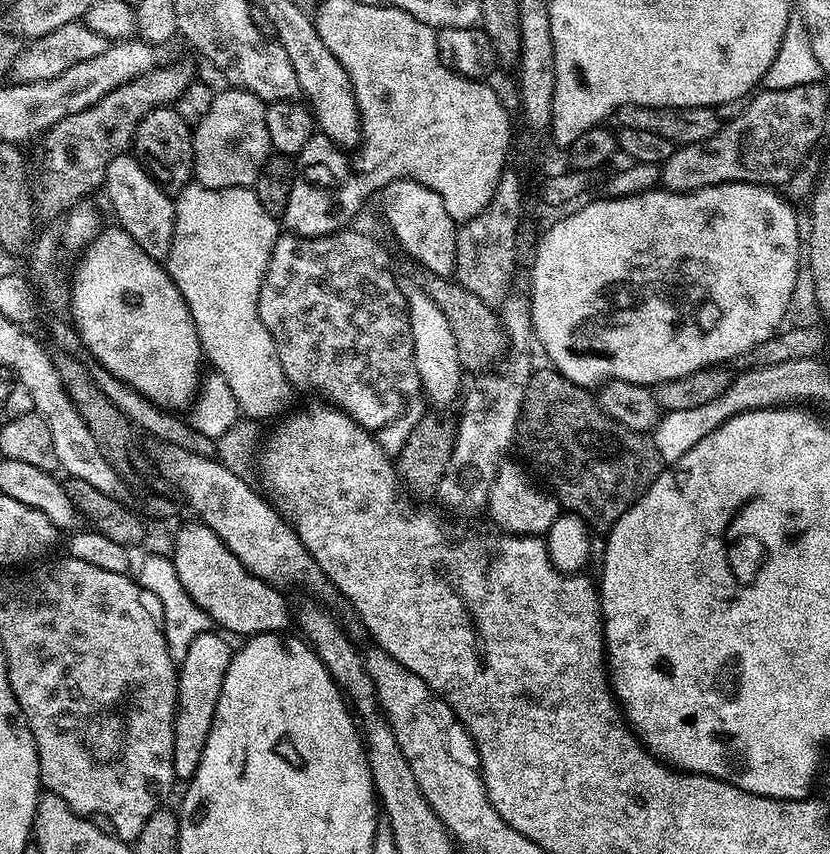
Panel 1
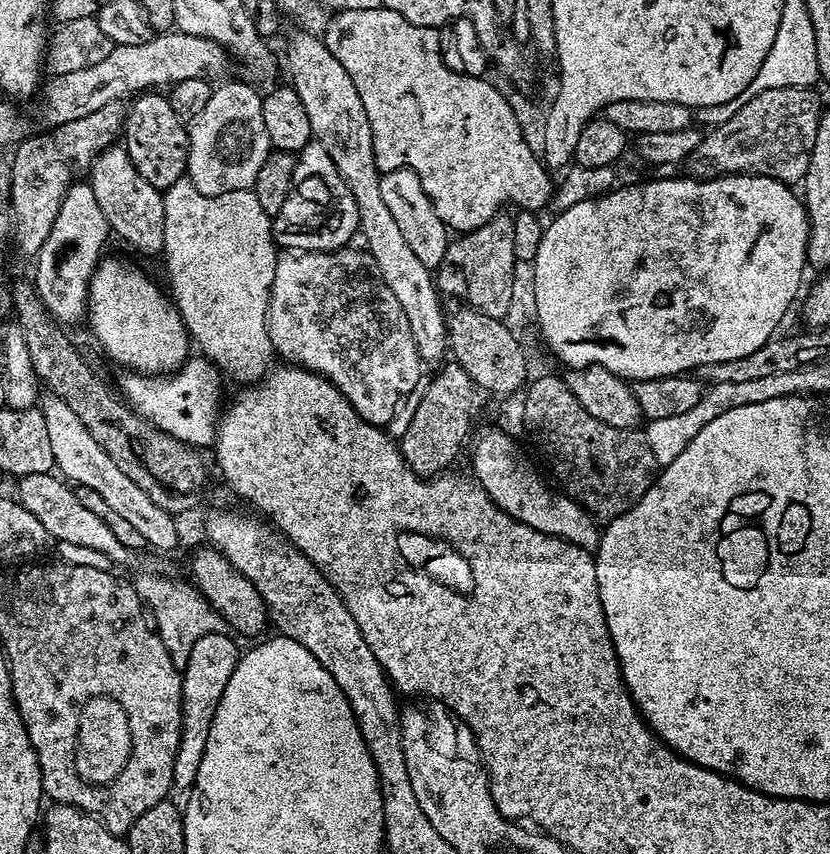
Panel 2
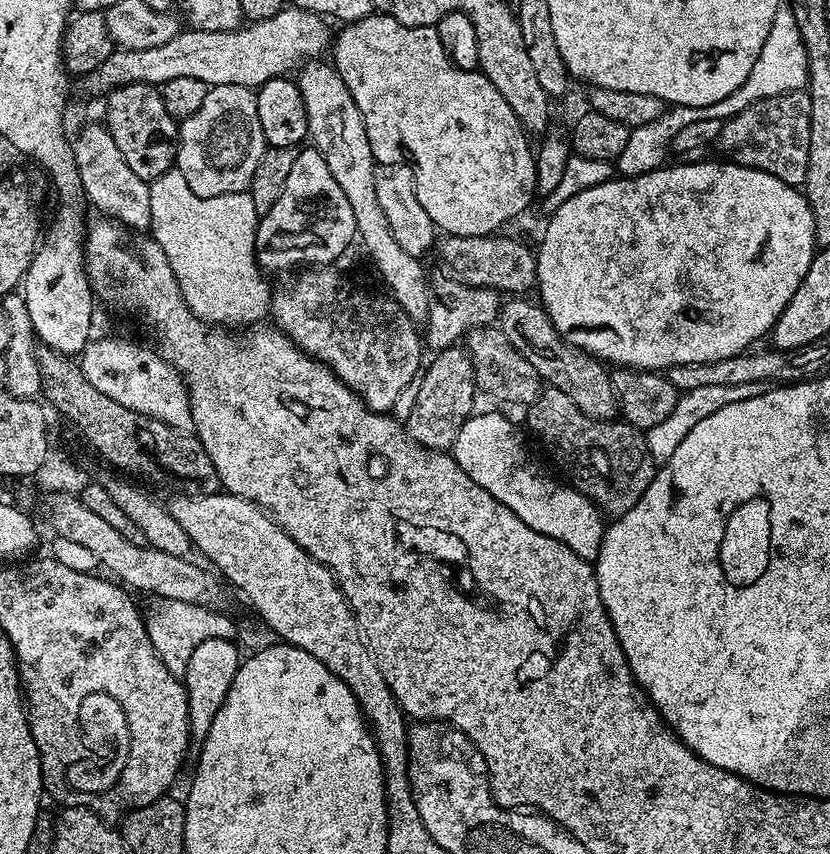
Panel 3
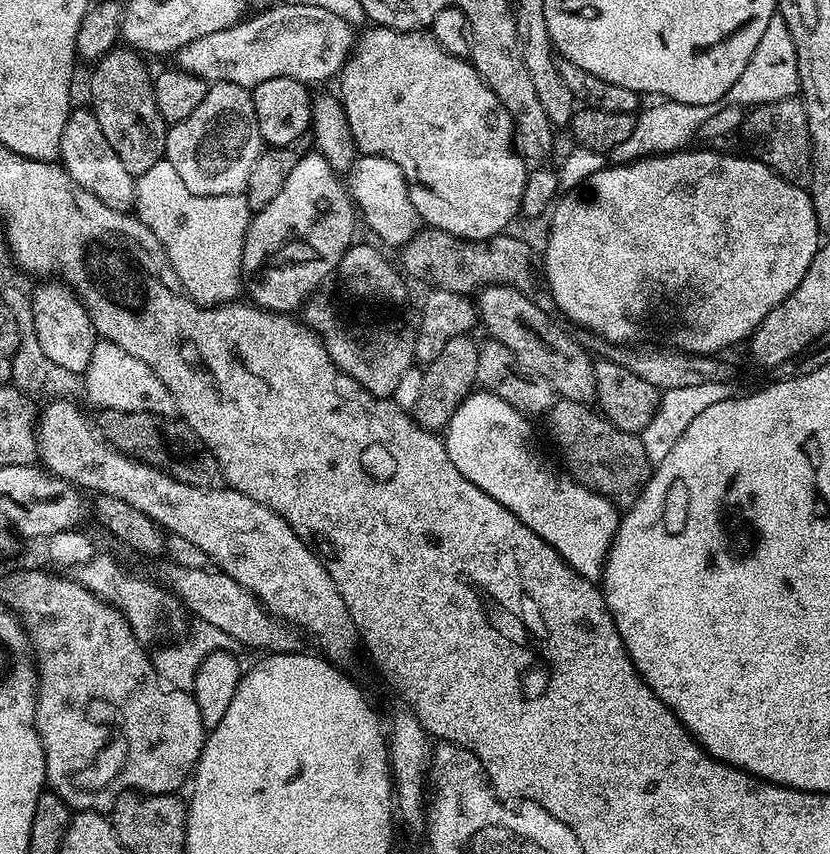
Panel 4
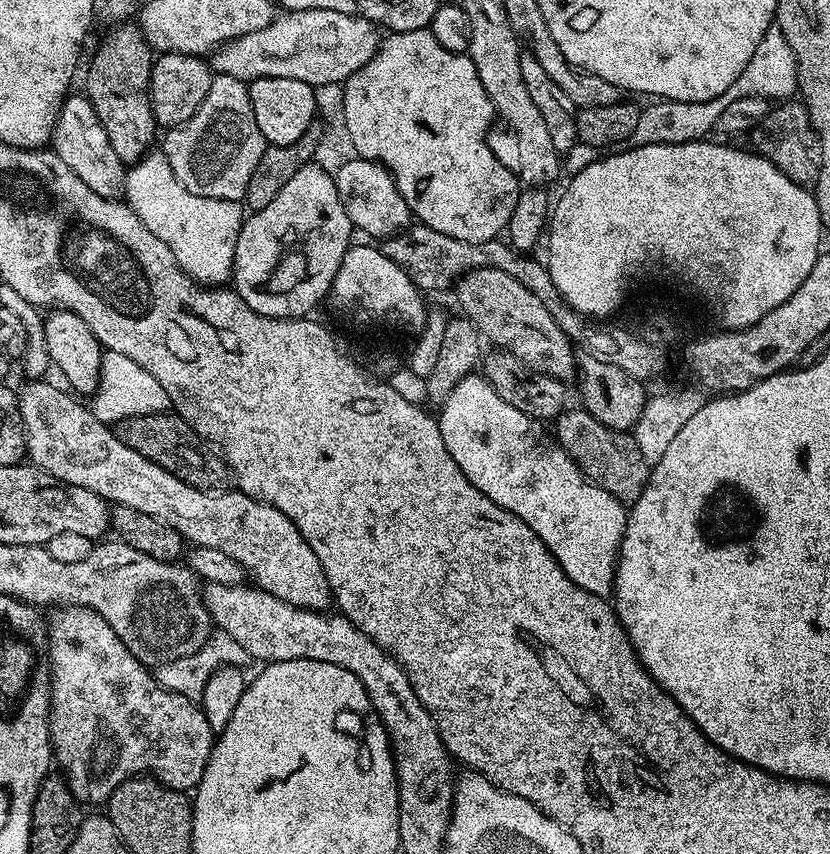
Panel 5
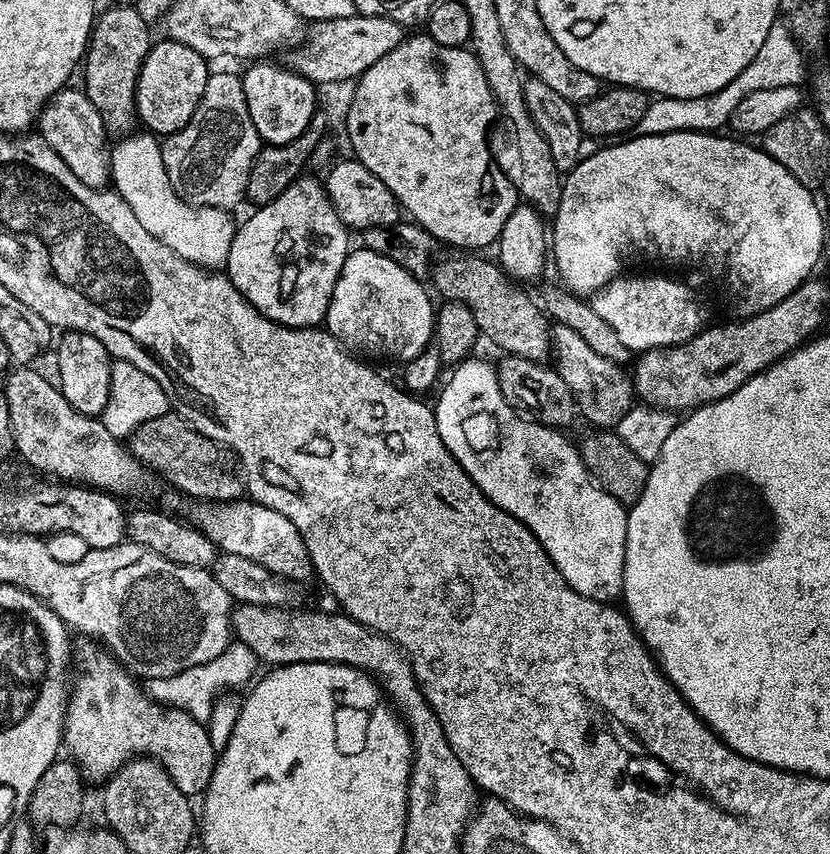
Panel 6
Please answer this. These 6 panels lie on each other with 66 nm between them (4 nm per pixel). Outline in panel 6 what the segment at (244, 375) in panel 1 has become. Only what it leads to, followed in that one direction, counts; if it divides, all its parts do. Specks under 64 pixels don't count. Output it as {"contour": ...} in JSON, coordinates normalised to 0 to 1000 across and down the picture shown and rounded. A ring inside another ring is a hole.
{"contour":[[[169,152],[141,164],[145,165],[141,169],[139,165],[133,173],[133,211],[137,224],[161,246],[166,260],[195,288],[205,288],[224,307],[252,316],[269,315],[287,266],[286,259],[280,259],[281,249],[273,244],[237,244],[223,237],[210,218],[205,218],[205,204],[200,204],[200,190],[195,190],[195,169],[187,158]]]}

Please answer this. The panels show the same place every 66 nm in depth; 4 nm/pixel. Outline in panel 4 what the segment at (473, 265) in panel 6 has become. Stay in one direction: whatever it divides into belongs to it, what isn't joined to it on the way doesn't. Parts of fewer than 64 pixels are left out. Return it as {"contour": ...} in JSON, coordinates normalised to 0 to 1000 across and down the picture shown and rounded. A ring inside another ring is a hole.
{"contour":[[[589,333],[588,336],[578,338],[576,343],[578,350],[578,375],[588,383],[587,392],[592,397],[605,400],[619,415],[622,423],[634,436],[640,436],[643,440],[651,440],[658,447],[663,447],[665,458],[671,465],[681,468],[690,468],[698,473],[712,474],[718,466],[718,427],[714,418],[698,397],[683,393],[672,381],[665,376],[666,371],[658,363],[648,363],[634,344],[619,340],[608,333]]]}

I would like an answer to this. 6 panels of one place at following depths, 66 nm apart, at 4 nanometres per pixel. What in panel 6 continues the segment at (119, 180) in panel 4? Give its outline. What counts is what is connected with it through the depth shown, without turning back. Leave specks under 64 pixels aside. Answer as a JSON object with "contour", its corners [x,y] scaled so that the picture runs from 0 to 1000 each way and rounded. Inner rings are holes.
{"contour":[[[80,101],[54,122],[46,137],[46,158],[84,194],[94,213],[104,213],[110,220],[123,220],[131,214],[135,204],[133,164],[113,119],[95,102]]]}

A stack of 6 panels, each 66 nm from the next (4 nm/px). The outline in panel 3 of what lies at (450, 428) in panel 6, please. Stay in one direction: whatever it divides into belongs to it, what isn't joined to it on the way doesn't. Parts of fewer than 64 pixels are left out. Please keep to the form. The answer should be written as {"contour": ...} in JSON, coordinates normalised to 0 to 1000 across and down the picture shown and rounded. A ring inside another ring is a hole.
{"contour":[[[578,482],[565,487],[564,493],[552,504],[552,513],[542,526],[542,533],[605,593],[619,597],[639,621],[667,630],[702,656],[713,658],[723,646],[725,630],[730,626],[730,609],[722,595],[707,585],[704,580],[676,564],[654,557],[641,544],[636,529],[631,526],[631,515],[622,507],[622,501],[602,482]]]}

